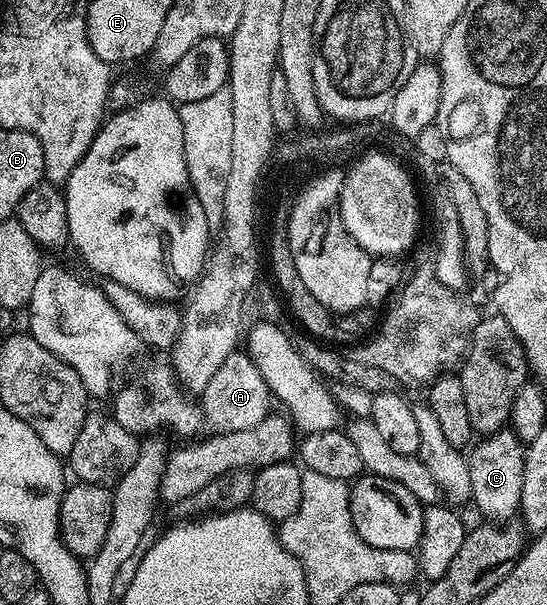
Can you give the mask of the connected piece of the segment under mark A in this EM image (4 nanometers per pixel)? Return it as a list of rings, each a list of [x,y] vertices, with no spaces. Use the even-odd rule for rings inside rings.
[[[238,350],[230,354],[227,362],[215,370],[211,382],[207,382],[204,392],[199,396],[199,407],[203,424],[210,433],[234,432],[259,426],[263,418],[271,415],[271,393],[259,366],[250,358],[248,351]]]

